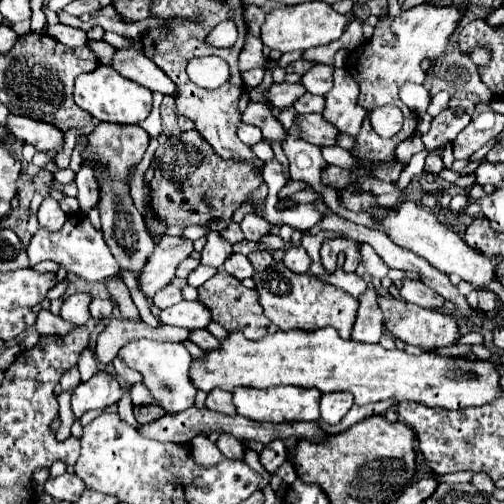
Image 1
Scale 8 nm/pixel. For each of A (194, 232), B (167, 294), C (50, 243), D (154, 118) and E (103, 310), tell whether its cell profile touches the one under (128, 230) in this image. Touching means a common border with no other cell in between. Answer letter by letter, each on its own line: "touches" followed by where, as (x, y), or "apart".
A: apart
B: apart
C: touches (109, 248)
D: touches (145, 130)
E: apart

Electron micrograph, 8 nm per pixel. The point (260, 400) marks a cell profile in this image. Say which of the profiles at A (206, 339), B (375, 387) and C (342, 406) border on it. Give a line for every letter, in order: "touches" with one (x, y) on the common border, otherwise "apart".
A: apart
B: touches (278, 385)
C: touches (319, 406)

